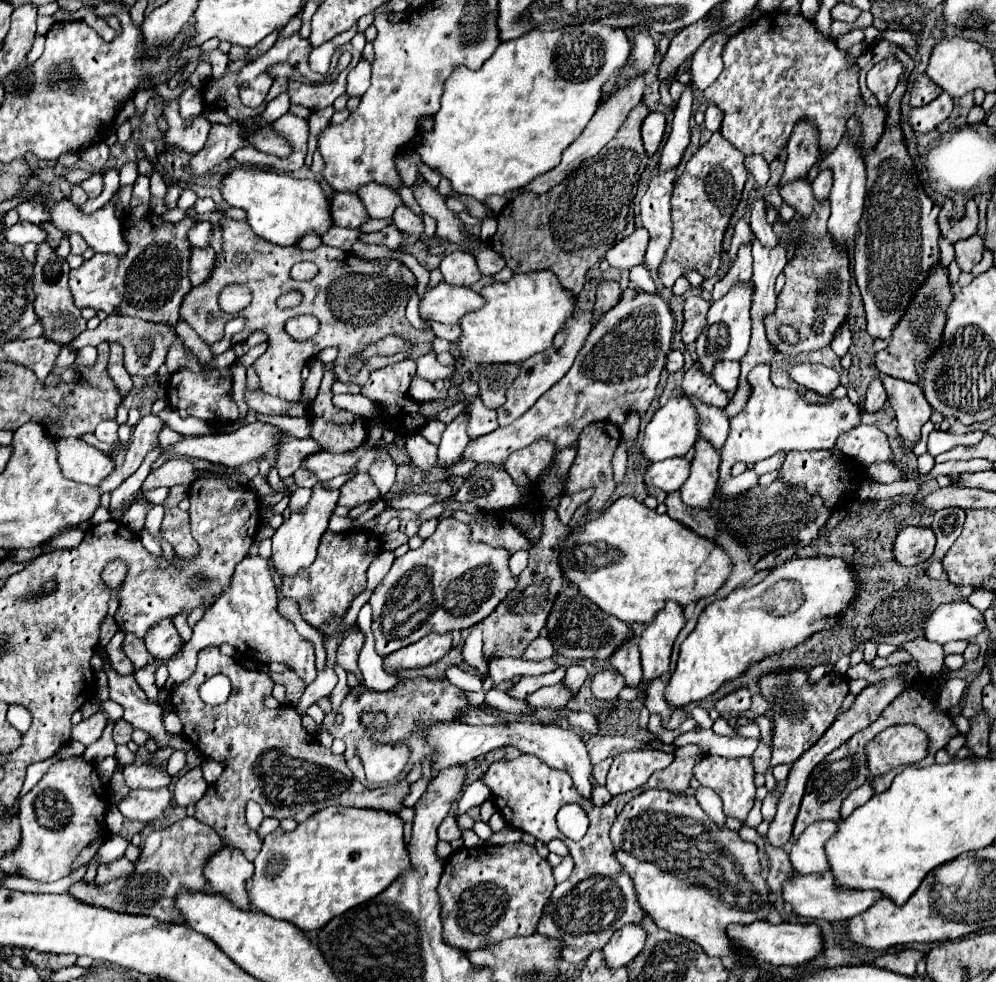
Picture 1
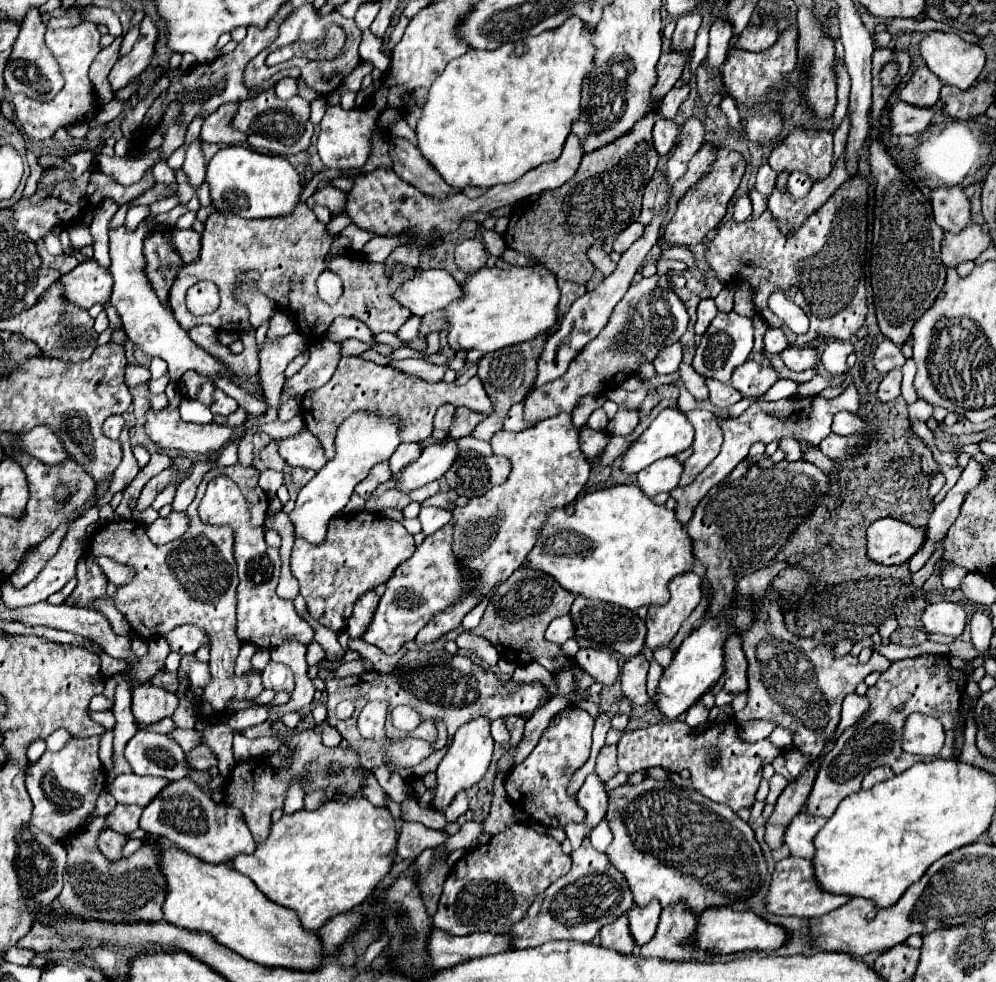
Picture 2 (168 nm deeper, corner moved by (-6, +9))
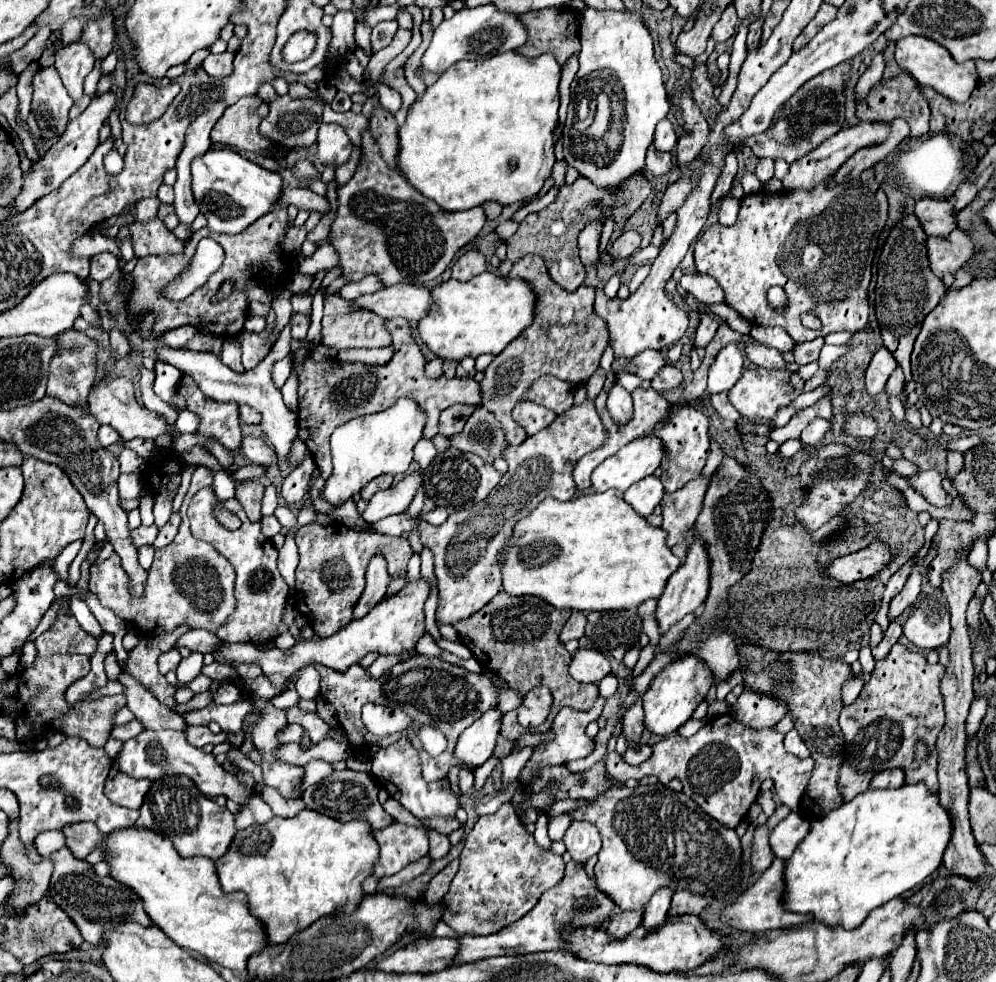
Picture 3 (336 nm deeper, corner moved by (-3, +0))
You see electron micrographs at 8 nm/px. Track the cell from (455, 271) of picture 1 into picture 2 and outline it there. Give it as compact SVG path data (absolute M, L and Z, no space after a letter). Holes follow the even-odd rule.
M477 239L463 241L455 249L455 263L465 273L479 271L481 267L485 267L485 261L487 261L487 251L485 251L483 243Z

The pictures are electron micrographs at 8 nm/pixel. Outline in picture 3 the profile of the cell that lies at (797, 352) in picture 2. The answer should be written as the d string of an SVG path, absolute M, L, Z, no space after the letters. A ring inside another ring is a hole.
M758 342L752 346L746 346L746 356L756 366L762 366L766 370L786 370L786 360L784 360L782 352L778 352L774 348L764 348Z

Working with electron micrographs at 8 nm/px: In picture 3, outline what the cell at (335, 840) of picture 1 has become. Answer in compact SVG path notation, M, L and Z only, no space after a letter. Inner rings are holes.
M300 810L292 818L274 816L268 824L252 824L246 830L238 830L232 848L226 852L226 856L216 860L216 870L224 892L242 890L248 894L250 912L264 924L270 944L284 944L296 932L308 928L312 922L324 916L356 912L366 896L362 882L372 876L378 854L380 846L366 820L340 822L314 810Z

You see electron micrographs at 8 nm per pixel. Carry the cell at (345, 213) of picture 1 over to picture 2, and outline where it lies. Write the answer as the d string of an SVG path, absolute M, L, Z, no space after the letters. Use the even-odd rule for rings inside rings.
M323 185L313 193L313 199L317 205L325 205L331 213L337 211L345 211L345 203L347 203L347 195L341 189L335 189L331 185Z

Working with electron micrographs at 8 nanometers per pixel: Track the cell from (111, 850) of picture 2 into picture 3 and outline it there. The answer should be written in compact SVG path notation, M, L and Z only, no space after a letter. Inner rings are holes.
M94 822L72 824L62 832L66 834L68 848L74 852L76 858L86 858L92 850L96 850L106 840L106 834L102 834Z

